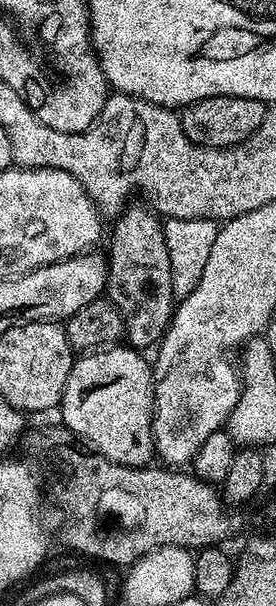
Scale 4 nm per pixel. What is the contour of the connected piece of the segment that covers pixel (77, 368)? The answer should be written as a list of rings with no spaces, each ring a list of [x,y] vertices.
[[[101,348],[73,361],[58,414],[64,417],[67,429],[95,447],[108,461],[144,468],[156,454],[152,437],[154,374],[149,359],[147,362],[139,349],[116,349],[120,348]]]

